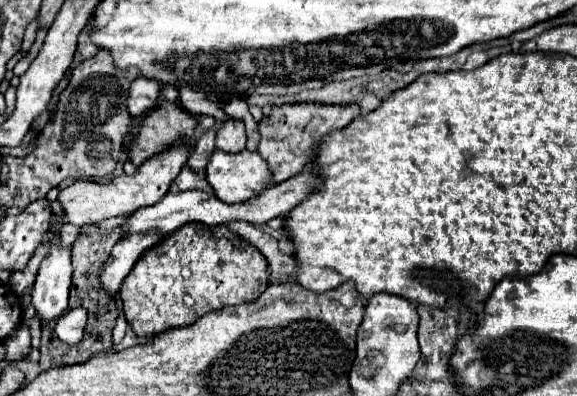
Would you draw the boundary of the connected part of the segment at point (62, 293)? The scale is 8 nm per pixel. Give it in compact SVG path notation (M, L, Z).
M52 240L48 254L40 264L30 302L40 320L52 320L66 312L68 292L72 284L72 254L60 240Z

